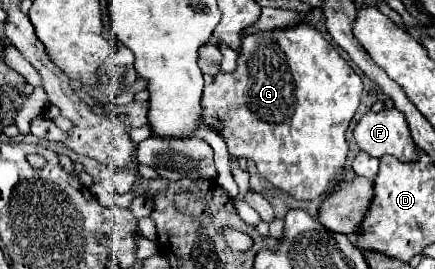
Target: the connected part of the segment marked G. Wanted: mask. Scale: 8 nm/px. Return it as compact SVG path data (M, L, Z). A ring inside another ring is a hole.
M300 24L288 30L246 36L242 42L242 54L238 56L236 72L216 74L214 82L204 88L202 100L206 122L218 128L224 142L228 144L230 154L254 160L258 172L268 182L288 192L296 200L322 202L344 178L348 154L344 132L358 108L360 94L360 76L312 24Z

